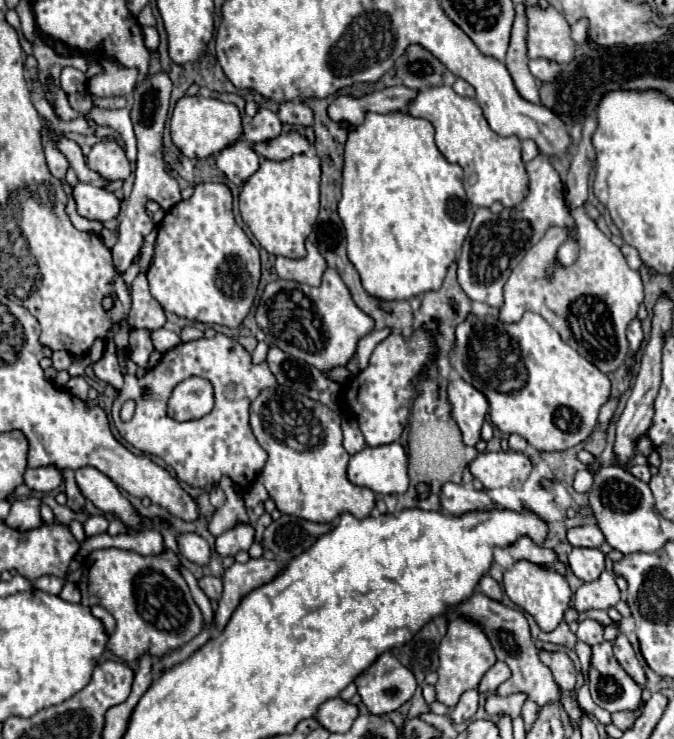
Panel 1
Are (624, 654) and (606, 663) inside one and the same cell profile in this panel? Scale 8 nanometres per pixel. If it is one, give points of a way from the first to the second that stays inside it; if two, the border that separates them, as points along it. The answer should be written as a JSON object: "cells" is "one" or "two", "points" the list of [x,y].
{"cells":"two","points":[[613,643],[613,653],[620,666],[643,687]]}

